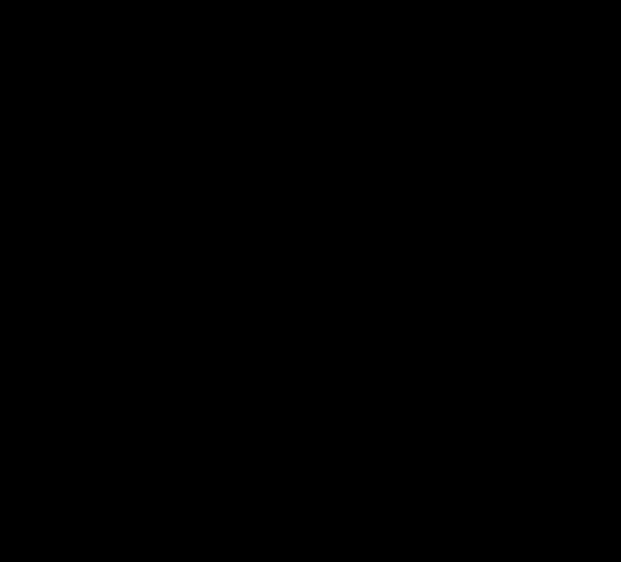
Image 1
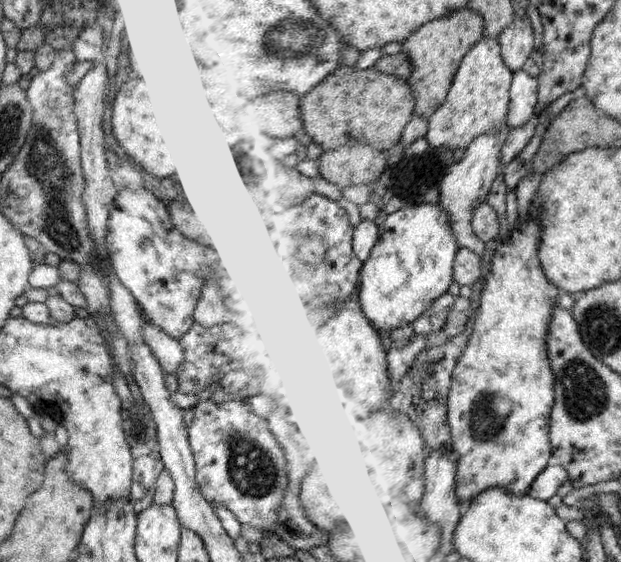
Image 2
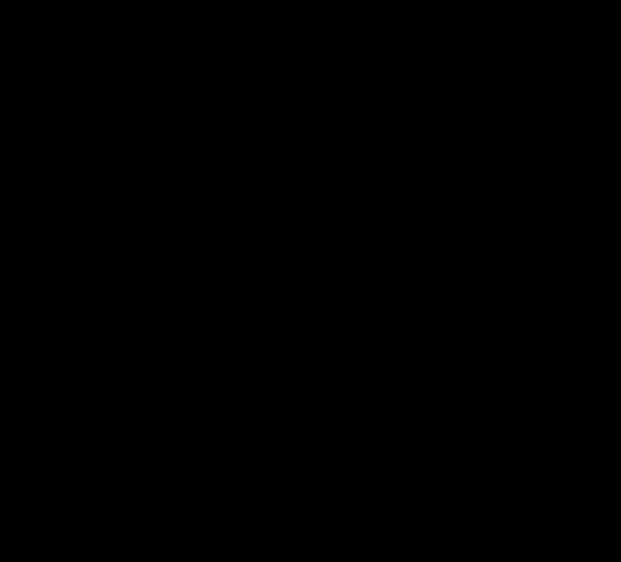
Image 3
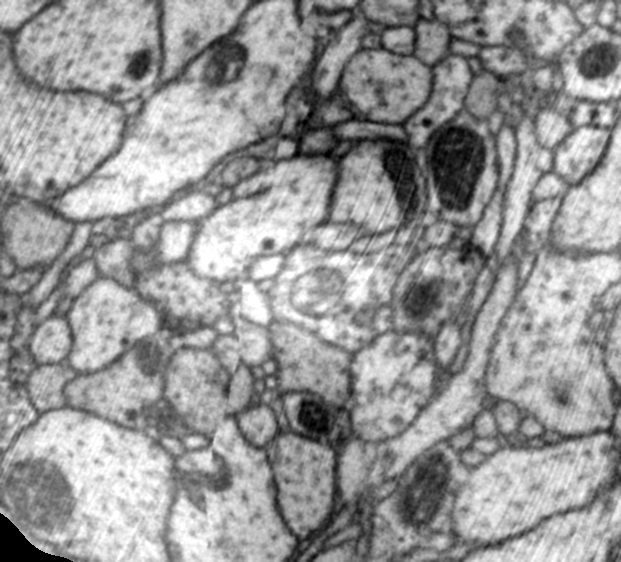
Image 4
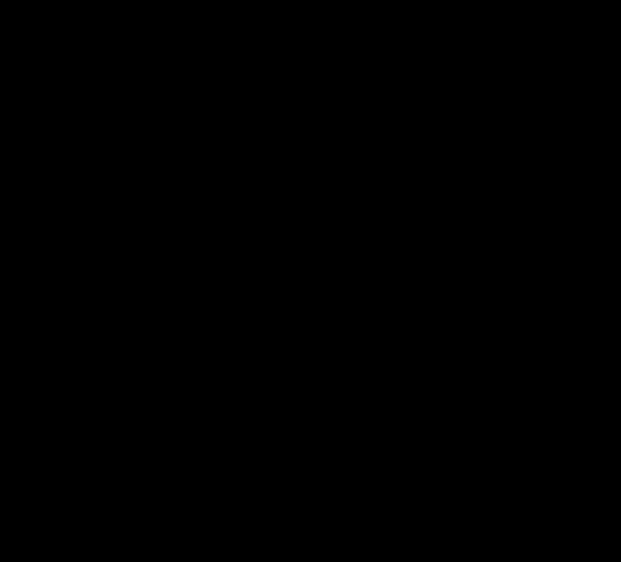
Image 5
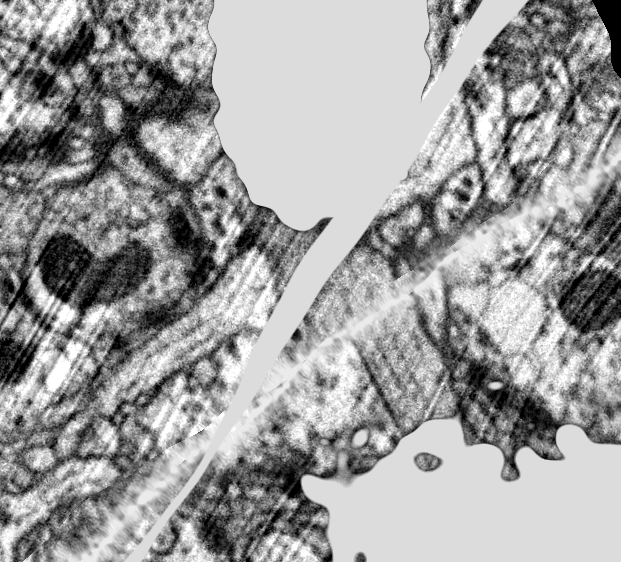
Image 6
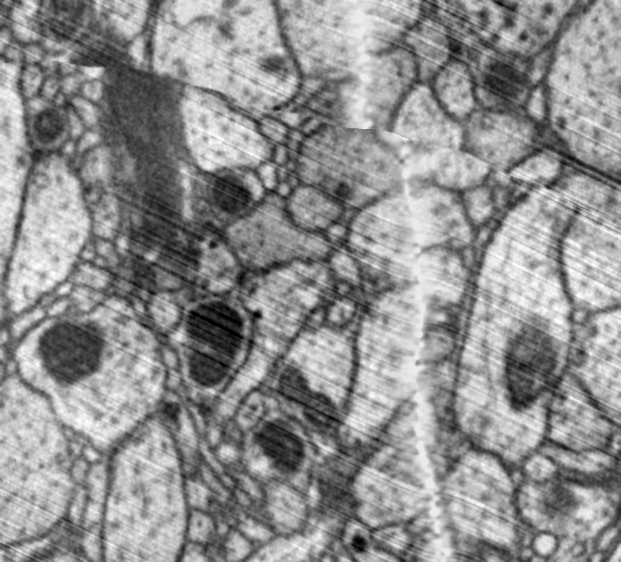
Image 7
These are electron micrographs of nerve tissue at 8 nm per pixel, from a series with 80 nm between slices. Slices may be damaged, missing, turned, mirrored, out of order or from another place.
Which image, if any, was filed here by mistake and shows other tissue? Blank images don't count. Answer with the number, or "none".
6

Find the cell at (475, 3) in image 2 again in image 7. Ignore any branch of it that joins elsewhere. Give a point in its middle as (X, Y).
(431, 41)

